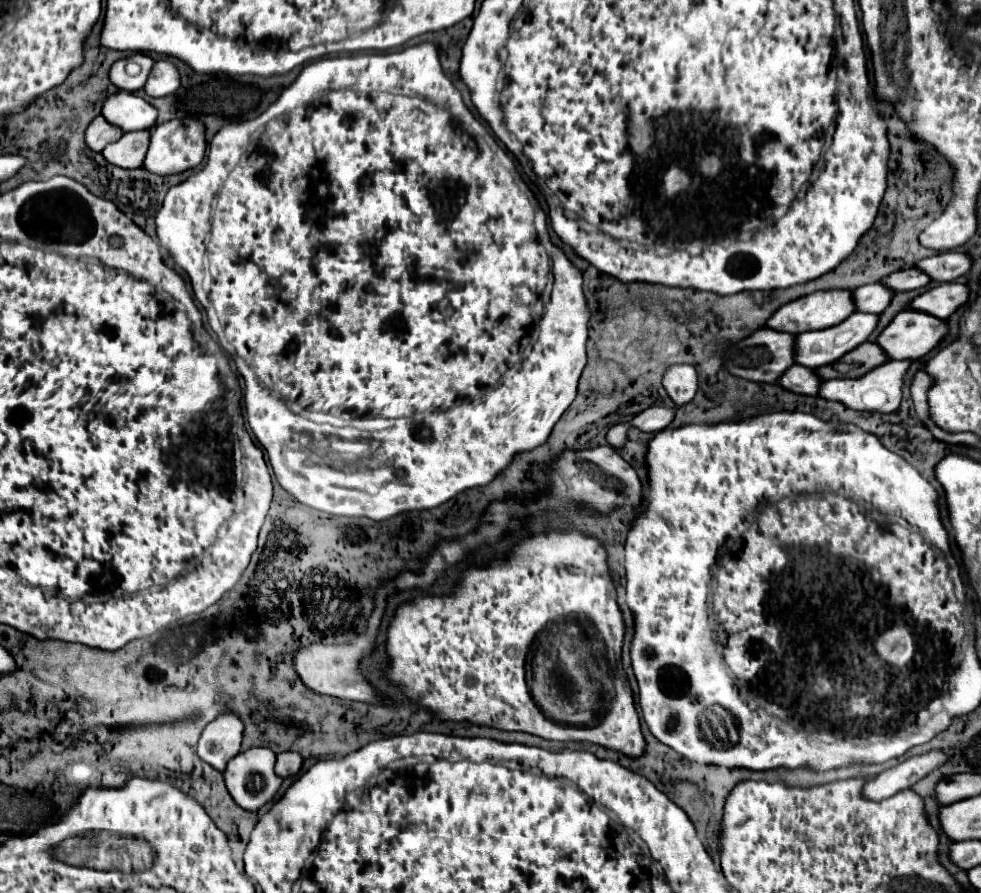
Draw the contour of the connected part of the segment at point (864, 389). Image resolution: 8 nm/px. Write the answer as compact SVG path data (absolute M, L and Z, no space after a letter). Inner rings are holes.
M889 360L883 366L873 368L861 378L849 380L849 378L839 378L839 380L825 380L821 384L819 396L827 400L839 400L845 406L853 410L871 410L871 412L895 412L901 404L903 398L903 384L905 384L905 374L909 370L911 362L909 360Z

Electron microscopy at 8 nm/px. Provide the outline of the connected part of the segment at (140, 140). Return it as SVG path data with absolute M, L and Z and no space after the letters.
M135 130L135 132L125 132L121 140L109 144L103 150L103 156L121 168L141 168L143 166L143 156L147 154L151 142L151 132L149 130Z

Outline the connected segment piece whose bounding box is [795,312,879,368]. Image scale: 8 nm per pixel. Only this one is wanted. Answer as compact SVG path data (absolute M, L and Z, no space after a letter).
M855 312L853 316L849 316L847 320L843 320L837 326L819 330L819 332L803 332L797 336L797 354L795 360L797 364L809 366L809 368L821 368L827 364L833 364L835 360L843 358L847 352L851 352L853 348L857 348L859 344L863 344L877 328L879 324L879 314L869 314L869 312Z

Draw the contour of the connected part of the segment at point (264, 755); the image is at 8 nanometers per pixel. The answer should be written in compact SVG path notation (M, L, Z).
M249 748L245 752L239 752L227 764L227 770L223 772L227 790L229 790L231 798L243 810L259 810L261 806L265 806L267 802L273 800L273 796L277 794L277 790L279 790L279 786L283 782L283 778L275 774L273 766L275 766L275 752L269 750L269 748Z

